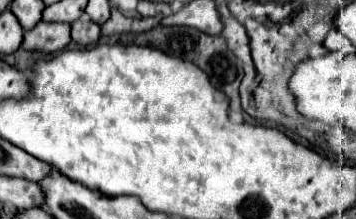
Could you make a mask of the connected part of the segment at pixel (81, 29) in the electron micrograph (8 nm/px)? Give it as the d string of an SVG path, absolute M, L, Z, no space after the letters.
M81 17L81 19L77 19L71 25L71 37L79 45L91 45L91 43L95 43L99 39L99 31L101 31L99 25L93 23L87 17Z

